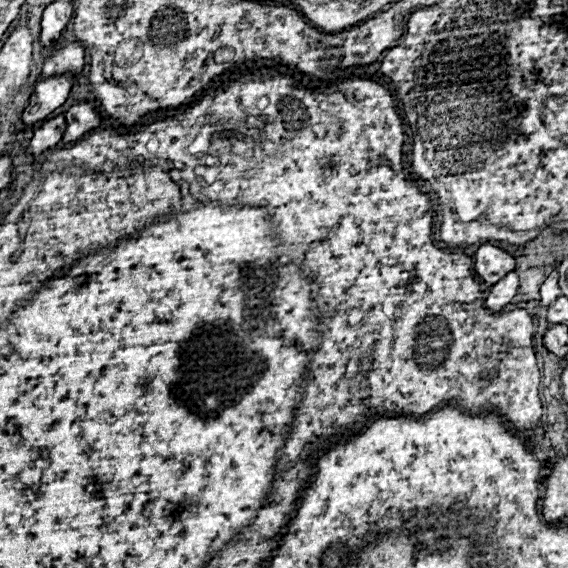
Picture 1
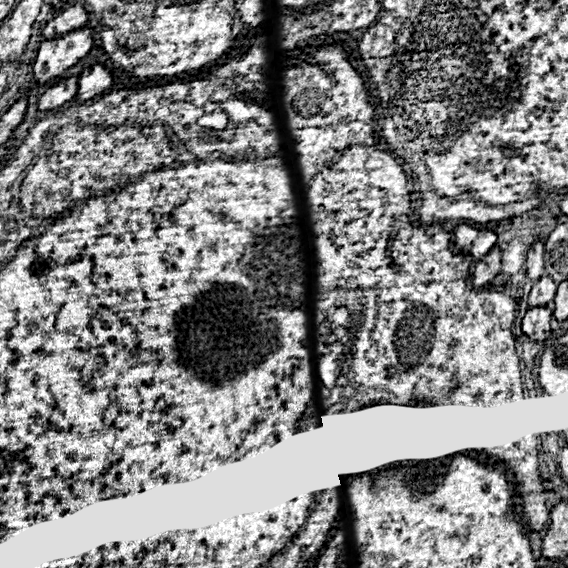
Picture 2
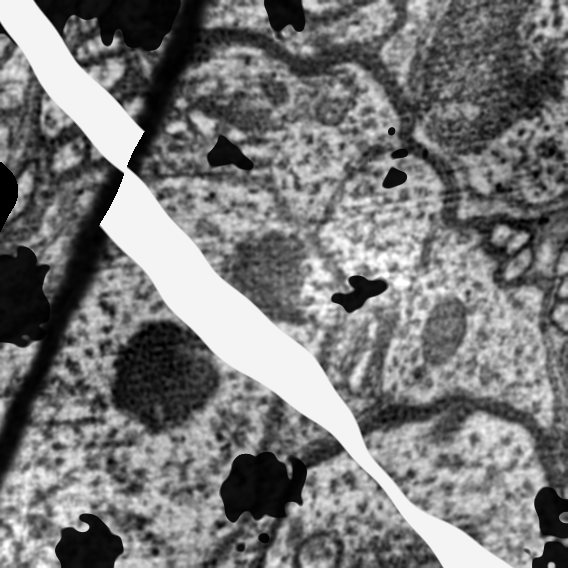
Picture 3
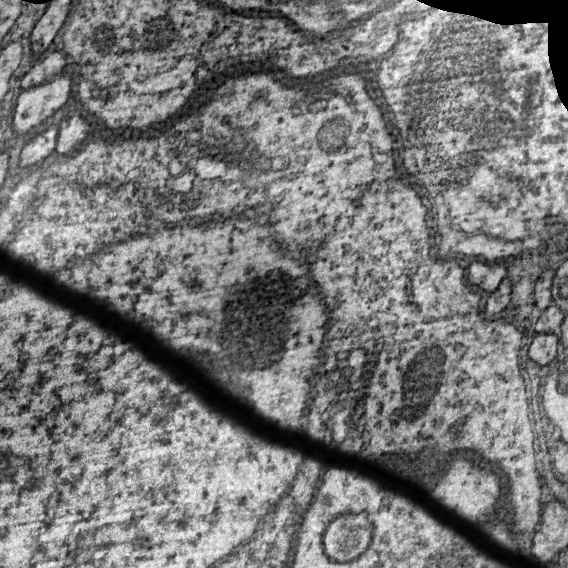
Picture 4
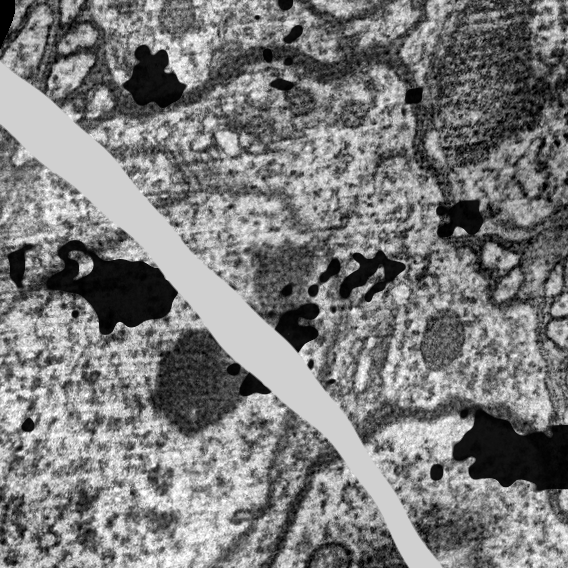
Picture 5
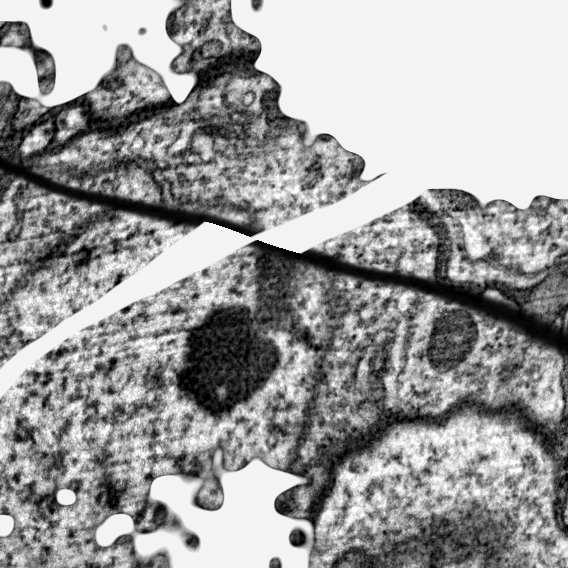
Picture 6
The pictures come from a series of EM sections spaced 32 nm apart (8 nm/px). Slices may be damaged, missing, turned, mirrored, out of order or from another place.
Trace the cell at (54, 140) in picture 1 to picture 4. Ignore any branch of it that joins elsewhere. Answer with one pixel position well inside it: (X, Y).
(43, 144)

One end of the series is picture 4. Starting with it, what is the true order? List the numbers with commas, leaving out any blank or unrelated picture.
4, 2, 3, 5, 6, 1

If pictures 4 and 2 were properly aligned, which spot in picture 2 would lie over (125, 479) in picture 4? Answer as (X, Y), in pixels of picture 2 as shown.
(119, 480)

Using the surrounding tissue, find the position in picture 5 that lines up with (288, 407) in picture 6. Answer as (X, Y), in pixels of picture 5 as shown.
(262, 423)

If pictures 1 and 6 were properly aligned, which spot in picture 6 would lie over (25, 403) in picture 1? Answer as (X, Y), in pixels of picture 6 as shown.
(35, 403)

